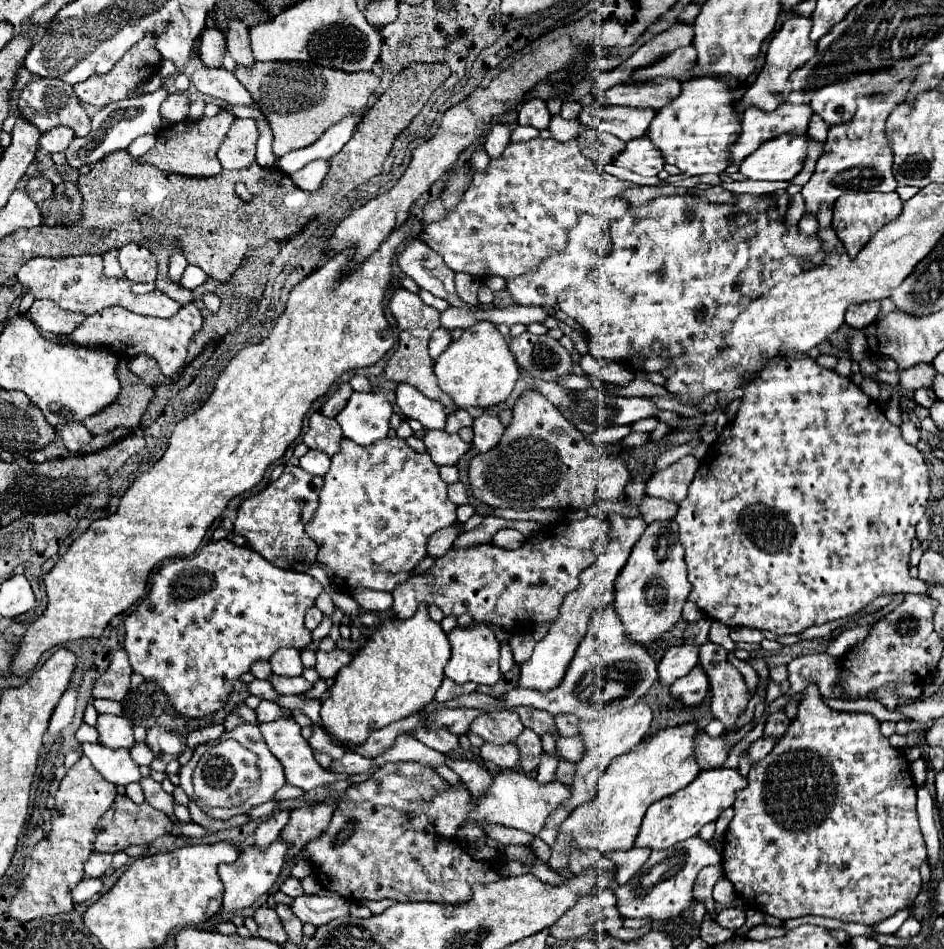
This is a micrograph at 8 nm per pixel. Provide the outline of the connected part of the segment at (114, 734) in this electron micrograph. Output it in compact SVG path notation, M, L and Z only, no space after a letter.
M98 715L96 729L100 733L100 743L106 747L130 749L134 745L132 723L122 715Z

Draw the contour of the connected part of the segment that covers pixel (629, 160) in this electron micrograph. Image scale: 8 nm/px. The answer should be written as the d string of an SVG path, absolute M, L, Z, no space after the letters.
M648 137L630 141L626 145L626 151L622 151L622 155L618 155L614 165L626 167L632 173L638 173L642 177L656 177L664 169L662 155L658 155L658 151L654 151L654 145L650 143Z

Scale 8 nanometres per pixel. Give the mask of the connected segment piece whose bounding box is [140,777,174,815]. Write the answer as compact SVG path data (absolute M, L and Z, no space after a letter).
M142 777L142 779L140 779L140 785L142 785L142 791L144 791L144 795L146 795L146 801L148 801L152 807L164 811L166 815L174 815L174 797L168 795L168 793L160 787L160 783L156 783L152 777Z

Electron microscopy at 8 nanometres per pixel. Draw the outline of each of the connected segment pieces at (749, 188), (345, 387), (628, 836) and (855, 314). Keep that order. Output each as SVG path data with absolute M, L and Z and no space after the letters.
M732 181L730 183L720 183L720 187L735 195L766 195L766 193L774 193L778 189L786 189L788 183L768 183L768 181Z
M342 383L342 385L336 389L336 393L332 393L332 395L328 397L328 401L324 403L322 415L326 415L326 417L336 417L336 415L346 407L346 403L348 403L348 399L350 399L352 393L354 393L354 389L350 387L350 383Z
M694 723L668 727L648 737L646 743L630 751L630 755L614 759L614 763L606 769L606 773L600 779L596 797L576 807L562 823L558 841L552 845L548 867L556 873L566 871L574 849L598 849L600 853L632 849L646 809L654 801L684 789L700 773L700 767L696 765L692 753L694 735Z
M866 301L866 303L858 303L858 305L850 305L846 309L846 323L852 327L868 327L870 323L876 321L880 303L878 301Z

